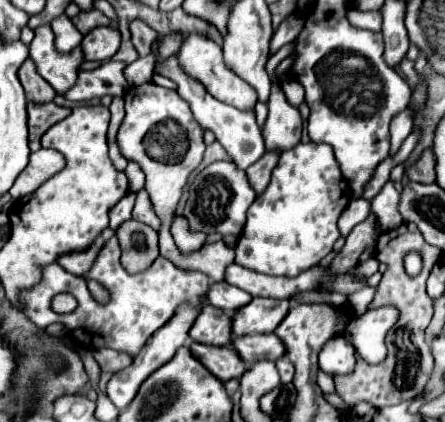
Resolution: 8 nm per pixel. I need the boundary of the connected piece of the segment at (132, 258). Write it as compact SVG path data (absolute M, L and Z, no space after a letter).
M127 221L117 231L121 245L121 265L127 273L141 273L159 257L159 235L145 223Z

